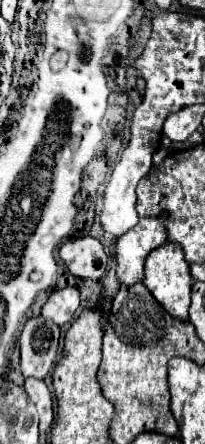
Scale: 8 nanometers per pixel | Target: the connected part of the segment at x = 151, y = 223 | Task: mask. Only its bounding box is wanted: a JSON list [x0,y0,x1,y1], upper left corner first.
[116,218,168,284]

